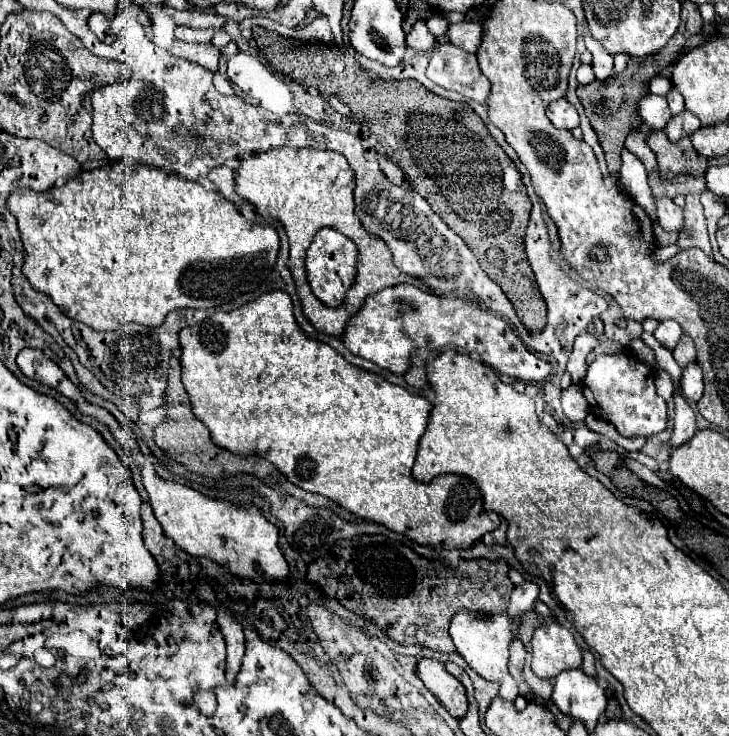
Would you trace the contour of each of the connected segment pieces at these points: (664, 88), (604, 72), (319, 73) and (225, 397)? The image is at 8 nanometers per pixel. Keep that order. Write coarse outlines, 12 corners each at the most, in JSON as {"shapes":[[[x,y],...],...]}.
{"shapes":[[[654,76],[654,88],[650,94],[666,96],[670,80],[664,76]],[[588,30],[584,44],[592,52],[592,70],[598,80],[612,76],[612,56]],[[270,32],[276,72],[364,124],[530,332],[530,198],[482,118],[352,46]],[[282,290],[180,332],[216,446],[434,548],[500,526],[412,478],[432,404]]]}

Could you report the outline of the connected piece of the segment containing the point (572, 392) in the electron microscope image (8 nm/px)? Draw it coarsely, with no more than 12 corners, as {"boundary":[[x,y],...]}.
{"boundary":[[578,384],[562,390],[564,414],[574,422],[582,422],[588,404]]}

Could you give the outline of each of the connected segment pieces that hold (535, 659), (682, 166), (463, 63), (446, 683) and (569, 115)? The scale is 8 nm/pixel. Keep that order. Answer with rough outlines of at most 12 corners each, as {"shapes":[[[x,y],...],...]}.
{"shapes":[[[542,624],[532,638],[532,670],[556,678],[582,664],[570,630]],[[650,130],[646,144],[656,154],[662,180],[690,172],[704,176],[706,158],[688,138],[672,142]],[[440,44],[426,76],[480,104],[490,90],[476,54]],[[420,660],[420,680],[454,718],[468,710],[464,686],[438,660]],[[566,98],[550,102],[546,116],[556,128],[580,124],[576,108]]]}

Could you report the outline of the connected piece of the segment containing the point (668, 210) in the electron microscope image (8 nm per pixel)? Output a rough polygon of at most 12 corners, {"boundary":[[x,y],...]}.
{"boundary":[[656,198],[660,226],[684,230],[682,208],[670,198]]}

